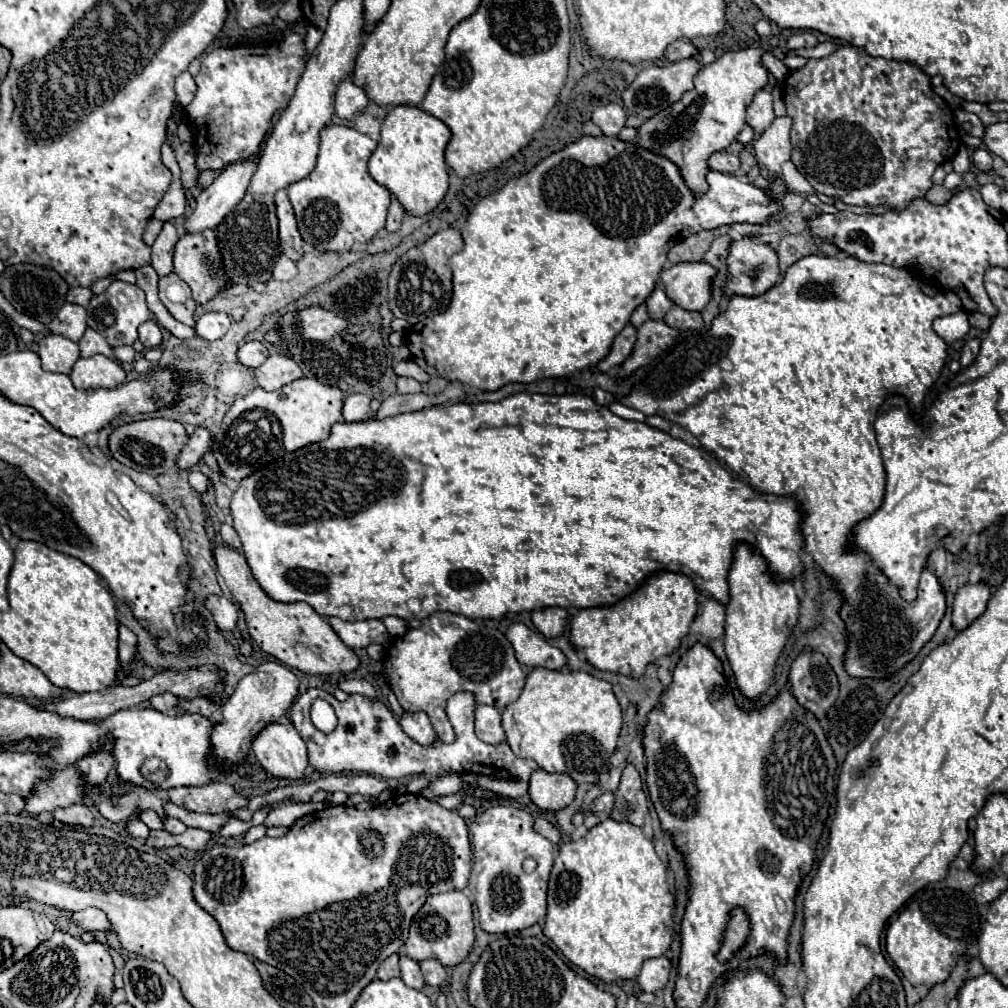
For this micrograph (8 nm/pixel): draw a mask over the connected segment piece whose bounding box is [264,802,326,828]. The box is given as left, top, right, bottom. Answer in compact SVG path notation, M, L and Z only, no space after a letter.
M302 802L280 804L278 808L274 808L274 810L266 816L264 826L266 826L266 828L270 828L270 826L286 826L286 828L288 828L288 826L292 826L298 818L302 818L304 814L310 814L310 812L322 810L322 808L326 808L324 802L320 802L320 804L310 804L310 802L306 802L306 804L302 804Z

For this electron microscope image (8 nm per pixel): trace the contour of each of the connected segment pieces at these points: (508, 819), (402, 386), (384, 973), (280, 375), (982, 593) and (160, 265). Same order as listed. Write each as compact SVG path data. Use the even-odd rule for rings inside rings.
M490 806L480 812L470 824L470 838L474 850L474 866L468 888L478 906L478 920L482 930L490 934L516 932L536 924L546 916L546 888L554 862L554 846L534 830L534 818L522 808ZM532 856L538 866L532 874L522 870L522 862Z
M400 376L398 380L396 380L396 386L398 386L398 392L420 392L420 382L416 382L414 378L404 378L404 376Z
M394 954L392 958L388 958L388 960L384 960L384 962L380 964L380 970L378 970L376 978L382 980L382 982L386 982L386 980L390 980L390 978L398 978L398 976L400 976L400 968L398 968L398 954Z
M272 354L262 366L258 366L256 370L256 380L264 390L280 390L282 386L302 378L302 370L300 366L282 354Z
M984 582L978 584L964 584L954 598L952 606L952 622L958 630L966 628L972 620L976 620L988 604L990 598L990 588Z
M166 222L160 236L152 244L152 268L156 270L156 274L160 278L172 274L172 258L174 258L174 246L176 246L178 238L180 236L178 236L176 228L170 222Z

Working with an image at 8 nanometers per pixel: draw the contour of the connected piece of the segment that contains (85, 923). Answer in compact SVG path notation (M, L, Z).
M86 908L86 910L74 912L72 922L78 928L82 928L84 932L108 932L110 930L110 922L108 922L106 914L96 908Z

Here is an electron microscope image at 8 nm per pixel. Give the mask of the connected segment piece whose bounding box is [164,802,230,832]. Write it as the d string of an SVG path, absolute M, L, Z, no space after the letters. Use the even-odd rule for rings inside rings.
M168 802L168 806L164 810L168 810L168 814L172 818L182 820L186 826L202 828L202 830L208 830L208 832L216 832L230 818L230 814L196 814L196 812L188 812L188 810L172 804L172 802Z

